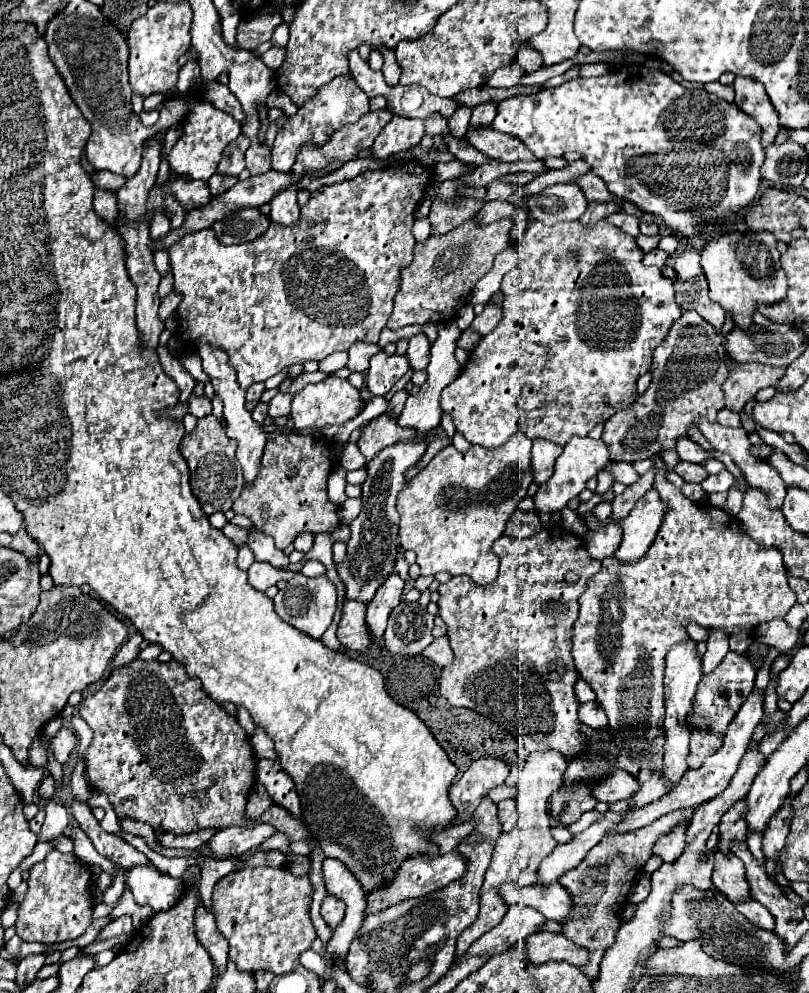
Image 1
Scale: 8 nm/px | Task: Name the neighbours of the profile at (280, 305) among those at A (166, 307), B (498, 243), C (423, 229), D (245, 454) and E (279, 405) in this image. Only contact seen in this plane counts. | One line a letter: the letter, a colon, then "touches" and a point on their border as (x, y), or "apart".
A: touches (180, 302)
B: touches (400, 284)
C: touches (413, 233)
D: touches (227, 362)
E: apart

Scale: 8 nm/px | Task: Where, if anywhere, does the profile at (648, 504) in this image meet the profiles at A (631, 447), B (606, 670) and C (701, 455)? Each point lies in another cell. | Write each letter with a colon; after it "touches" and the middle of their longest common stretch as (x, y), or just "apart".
A: apart
B: touches (653, 539)
C: apart

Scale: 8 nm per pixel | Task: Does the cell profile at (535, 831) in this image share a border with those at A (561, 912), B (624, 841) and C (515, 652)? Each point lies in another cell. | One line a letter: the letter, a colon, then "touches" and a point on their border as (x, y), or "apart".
A: touches (508, 882)
B: apart
C: touches (551, 748)

